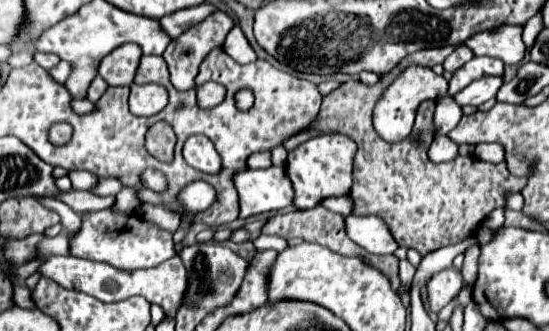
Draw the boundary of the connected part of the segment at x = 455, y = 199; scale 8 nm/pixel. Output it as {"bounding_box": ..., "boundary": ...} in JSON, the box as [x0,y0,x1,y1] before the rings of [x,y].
{"bounding_box":[285,47,527,255],"boundary":[[[437,47],[437,49],[423,49],[423,51],[417,51],[413,55],[409,55],[407,59],[403,59],[391,73],[383,75],[379,79],[377,85],[373,87],[367,87],[359,81],[347,81],[343,83],[337,91],[329,93],[327,97],[323,97],[323,105],[321,105],[321,111],[317,115],[317,119],[313,121],[313,125],[299,133],[297,137],[291,137],[285,141],[285,149],[295,149],[299,143],[307,141],[309,137],[315,137],[315,135],[321,135],[321,133],[345,133],[349,135],[357,145],[357,155],[355,155],[355,169],[353,169],[353,175],[355,175],[355,181],[353,181],[353,187],[349,191],[349,197],[353,199],[353,215],[377,215],[381,217],[389,231],[393,233],[393,239],[397,241],[399,247],[411,247],[415,251],[419,251],[421,255],[427,255],[435,249],[441,249],[441,247],[447,247],[447,245],[455,245],[459,241],[463,241],[465,237],[471,237],[475,235],[479,223],[497,207],[505,207],[505,197],[507,193],[519,193],[525,183],[527,183],[527,177],[513,177],[509,173],[509,169],[505,169],[505,163],[483,163],[475,157],[457,157],[455,161],[451,163],[431,163],[429,157],[427,157],[427,147],[431,145],[431,139],[433,139],[433,113],[436,107],[436,101],[424,101],[418,107],[416,113],[415,123],[412,132],[405,141],[399,141],[399,143],[385,143],[373,129],[373,123],[371,123],[371,115],[373,115],[373,107],[375,103],[379,101],[381,93],[399,77],[399,73],[409,67],[409,65],[425,65],[425,67],[433,67],[437,63],[443,63],[445,57],[453,51],[455,47]]]}

